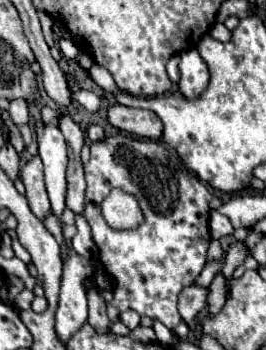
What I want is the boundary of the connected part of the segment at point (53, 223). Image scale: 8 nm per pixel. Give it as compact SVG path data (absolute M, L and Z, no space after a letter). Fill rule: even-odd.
M47 213L47 217L45 217L45 227L47 227L47 231L57 239L61 250L60 256L64 261L66 258L67 245L63 235L61 235L61 223L59 223L59 219L57 219L55 213Z

